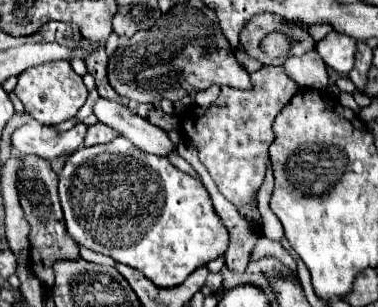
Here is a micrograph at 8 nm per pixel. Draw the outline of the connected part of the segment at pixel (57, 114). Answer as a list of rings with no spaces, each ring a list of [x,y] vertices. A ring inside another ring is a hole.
[[[50,61],[50,63],[42,63],[42,65],[30,67],[24,73],[20,73],[18,85],[16,85],[16,95],[34,119],[54,125],[54,123],[72,119],[78,113],[78,109],[86,103],[88,89],[86,89],[82,77],[74,73],[74,69],[70,67],[68,61]]]

